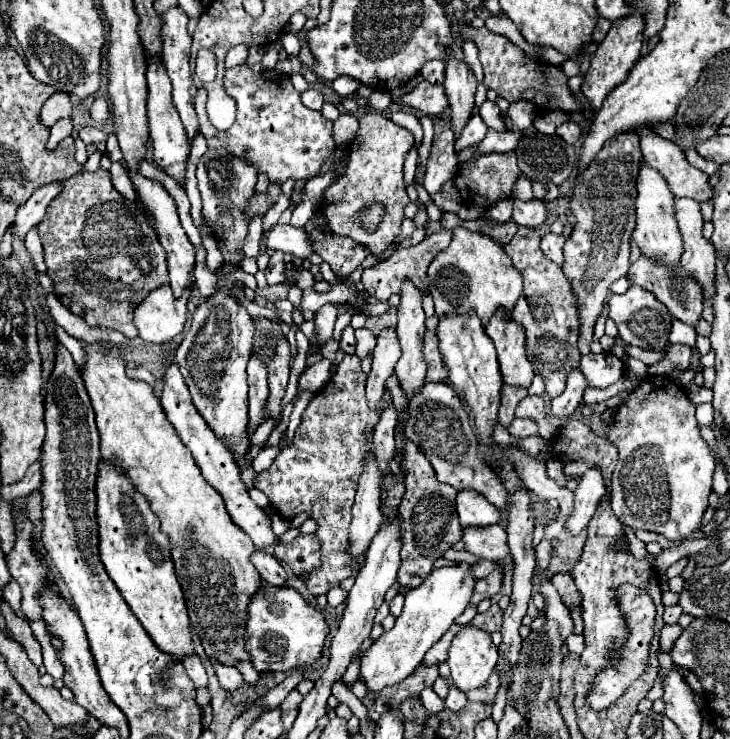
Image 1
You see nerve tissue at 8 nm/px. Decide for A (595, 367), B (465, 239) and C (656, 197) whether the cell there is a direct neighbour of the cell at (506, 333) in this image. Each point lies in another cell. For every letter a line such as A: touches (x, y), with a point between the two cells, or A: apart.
A: apart
B: touches (494, 315)
C: apart

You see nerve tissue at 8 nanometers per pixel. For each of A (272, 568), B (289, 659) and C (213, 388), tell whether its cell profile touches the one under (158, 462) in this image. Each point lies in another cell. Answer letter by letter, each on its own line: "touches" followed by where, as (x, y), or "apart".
A: touches (256, 567)
B: touches (246, 623)
C: apart

